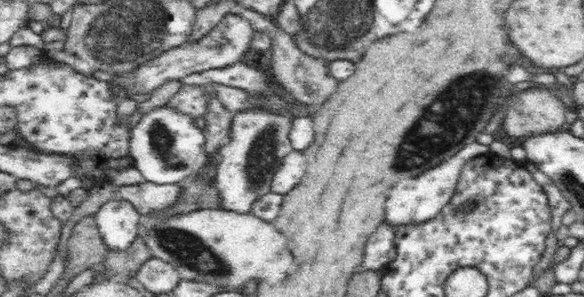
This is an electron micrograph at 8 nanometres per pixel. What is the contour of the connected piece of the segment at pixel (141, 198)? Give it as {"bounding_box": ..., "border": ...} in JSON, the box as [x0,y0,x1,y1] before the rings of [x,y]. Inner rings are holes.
{"bounding_box":[116,181,182,216],"border":[[[144,181],[140,184],[119,186],[116,196],[122,201],[132,203],[143,216],[172,206],[181,197],[182,189],[178,184]]]}

